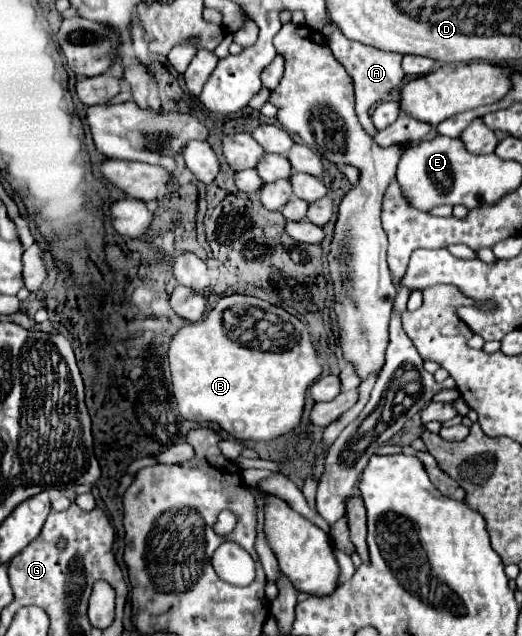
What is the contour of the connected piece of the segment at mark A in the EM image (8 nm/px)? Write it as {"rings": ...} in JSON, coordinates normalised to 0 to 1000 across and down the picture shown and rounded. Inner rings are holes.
{"rings":[[[642,46],[634,52],[634,58],[626,61],[626,71],[638,80],[642,93],[676,121],[676,131],[680,131],[680,176],[699,206],[715,217],[720,203],[711,190],[707,171],[718,162],[726,162],[730,156],[738,156],[753,140],[764,140],[764,134],[768,134],[768,127],[776,121],[776,115],[768,108],[768,86],[764,83],[741,83],[741,80],[718,77],[718,74],[688,68],[688,64],[672,64],[649,46]]]}

